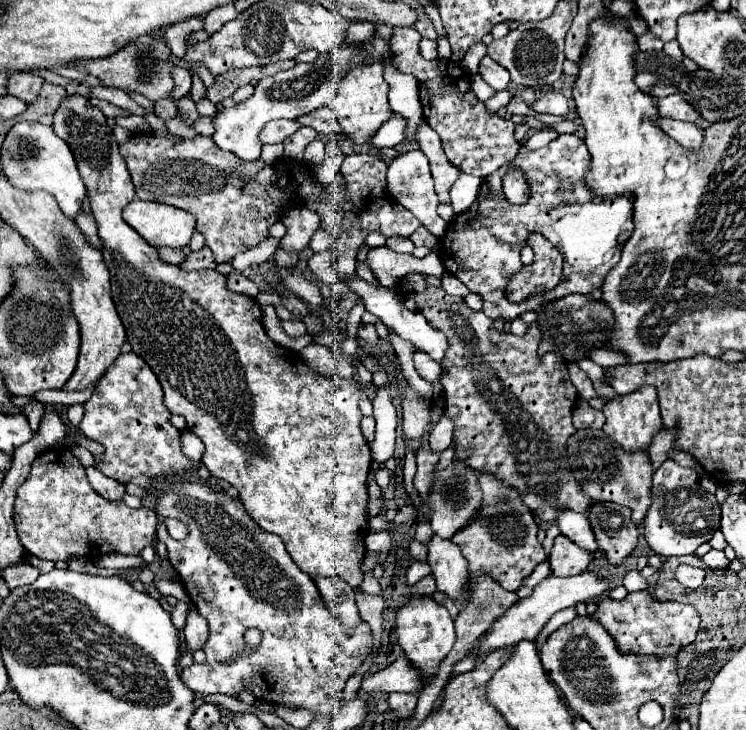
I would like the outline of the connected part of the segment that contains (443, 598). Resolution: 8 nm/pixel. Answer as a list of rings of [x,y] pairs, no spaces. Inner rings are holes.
[[[436,591],[432,597],[437,601],[438,603],[441,603],[441,605],[445,606],[447,610],[449,611],[451,618],[455,620],[455,618],[458,615],[458,609],[455,606],[454,602],[444,593]]]

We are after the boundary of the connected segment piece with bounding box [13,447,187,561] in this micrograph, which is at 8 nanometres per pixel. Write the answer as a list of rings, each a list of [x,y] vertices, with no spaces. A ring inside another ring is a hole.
[[[69,447],[47,449],[35,457],[31,465],[31,473],[25,483],[16,490],[16,499],[13,509],[13,521],[19,535],[21,545],[33,555],[45,555],[53,547],[53,561],[69,561],[73,557],[83,559],[99,559],[107,553],[123,553],[123,555],[139,555],[145,547],[153,545],[157,533],[157,523],[163,521],[173,539],[183,539],[187,535],[185,525],[177,519],[161,519],[151,507],[131,509],[123,501],[109,501],[101,497],[87,481],[85,467],[81,461],[71,453]]]

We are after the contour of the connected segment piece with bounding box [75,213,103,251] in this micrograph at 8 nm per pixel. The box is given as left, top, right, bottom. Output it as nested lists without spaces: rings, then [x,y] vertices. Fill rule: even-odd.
[[[83,213],[83,215],[79,215],[79,217],[75,219],[75,223],[77,223],[77,227],[81,227],[81,231],[83,231],[85,239],[89,241],[89,245],[93,245],[95,249],[103,251],[103,247],[101,247],[103,243],[101,243],[101,239],[99,239],[99,235],[97,235],[97,227],[95,227],[95,219],[93,219],[93,215]]]

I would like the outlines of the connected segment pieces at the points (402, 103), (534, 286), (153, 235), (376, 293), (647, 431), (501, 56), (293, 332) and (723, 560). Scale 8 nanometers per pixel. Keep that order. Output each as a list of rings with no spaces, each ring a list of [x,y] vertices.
[[[385,63],[385,81],[389,83],[389,105],[395,113],[403,115],[407,123],[407,139],[415,139],[415,127],[423,117],[419,101],[419,83],[413,75],[401,75],[391,63]]]
[[[531,233],[527,245],[535,253],[535,261],[529,267],[523,267],[509,283],[509,299],[523,301],[533,293],[541,293],[553,289],[559,283],[563,255],[557,247],[553,247],[541,233]]]
[[[141,199],[123,209],[123,219],[153,247],[181,249],[195,231],[195,219],[187,211]]]
[[[357,275],[345,277],[345,281],[349,281],[349,287],[363,299],[365,309],[371,311],[375,317],[379,317],[379,319],[381,319],[387,327],[391,327],[401,339],[411,341],[419,351],[429,353],[437,363],[443,361],[443,357],[445,357],[445,353],[447,353],[447,337],[441,335],[441,331],[439,331],[437,327],[433,327],[421,313],[417,313],[417,311],[407,311],[407,307],[403,305],[401,295],[397,295],[395,289],[385,289],[385,287],[379,287],[379,285],[369,285],[369,283],[365,283],[363,279],[359,279]]]
[[[643,385],[629,395],[619,395],[615,399],[607,399],[605,407],[603,407],[603,415],[607,417],[603,431],[631,451],[635,451],[635,449],[647,451],[651,437],[663,427],[661,415],[659,415],[659,403],[657,403],[657,389],[653,389],[651,385]]]
[[[559,1],[551,17],[543,21],[519,23],[519,27],[509,31],[505,37],[493,39],[493,43],[487,47],[487,55],[509,71],[513,83],[519,83],[525,87],[549,87],[563,73],[563,61],[565,61],[563,43],[575,13],[577,13],[575,1],[569,1],[569,3]]]
[[[285,321],[283,323],[283,329],[289,337],[301,337],[301,335],[307,335],[307,327],[303,325],[303,321]]]
[[[711,549],[701,559],[709,568],[715,570],[727,569],[730,563],[724,552],[716,549]]]

